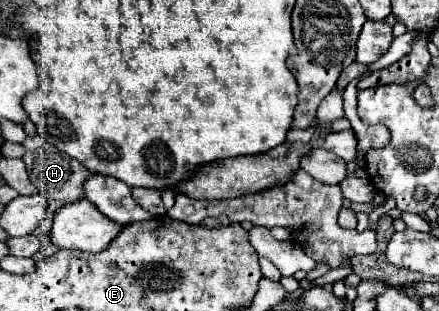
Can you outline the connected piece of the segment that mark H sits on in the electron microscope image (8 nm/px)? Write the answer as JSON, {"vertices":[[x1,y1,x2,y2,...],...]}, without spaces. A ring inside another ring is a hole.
{"vertices":[[43,144,39,150,27,150,23,162,31,182,41,194,49,194,63,204,85,198,83,184,93,172,55,146]]}

